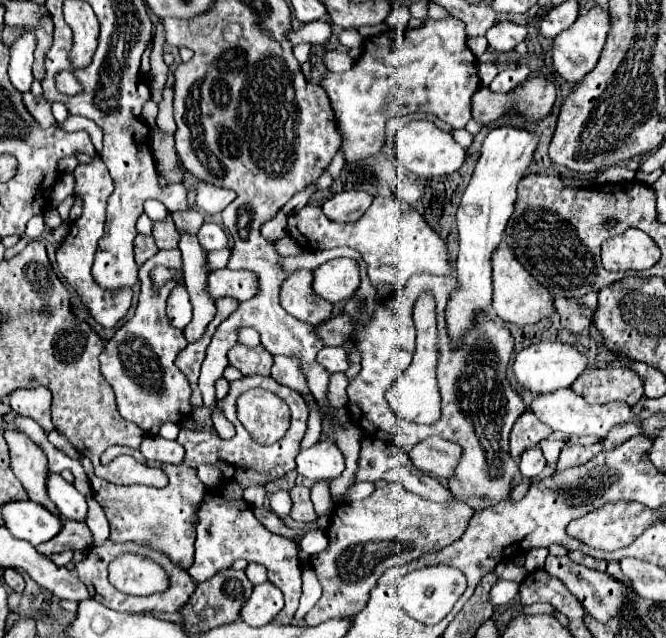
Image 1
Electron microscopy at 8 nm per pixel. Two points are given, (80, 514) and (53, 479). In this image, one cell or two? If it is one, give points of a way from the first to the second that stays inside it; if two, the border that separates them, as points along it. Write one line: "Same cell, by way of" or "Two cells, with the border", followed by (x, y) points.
Same cell, by way of (81, 508)

